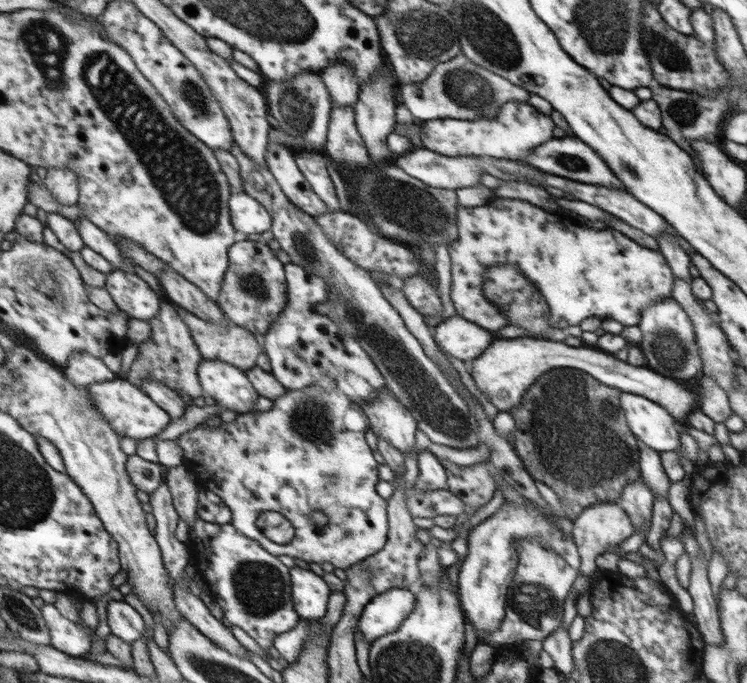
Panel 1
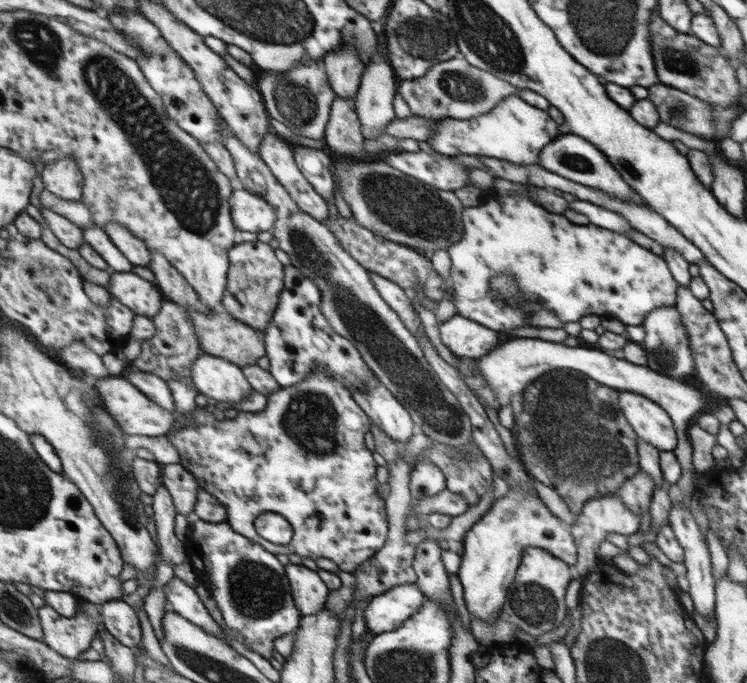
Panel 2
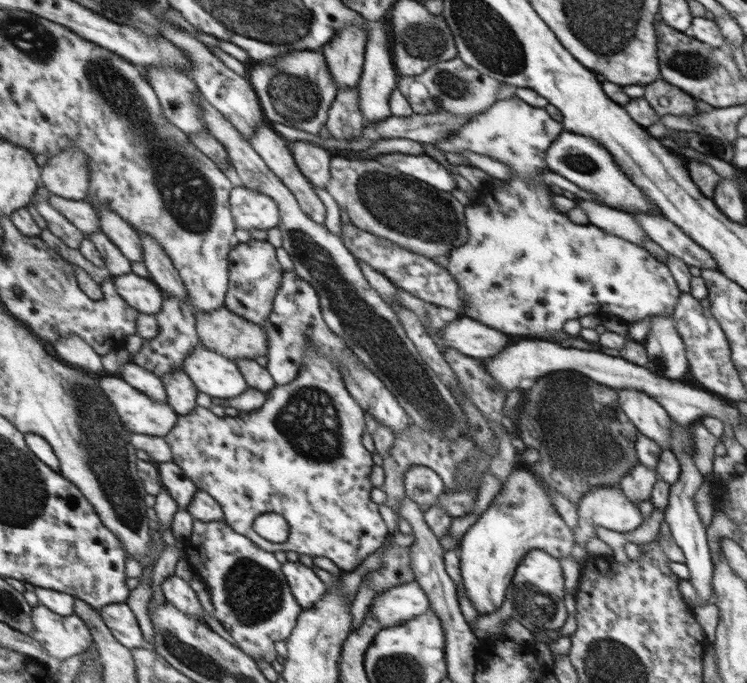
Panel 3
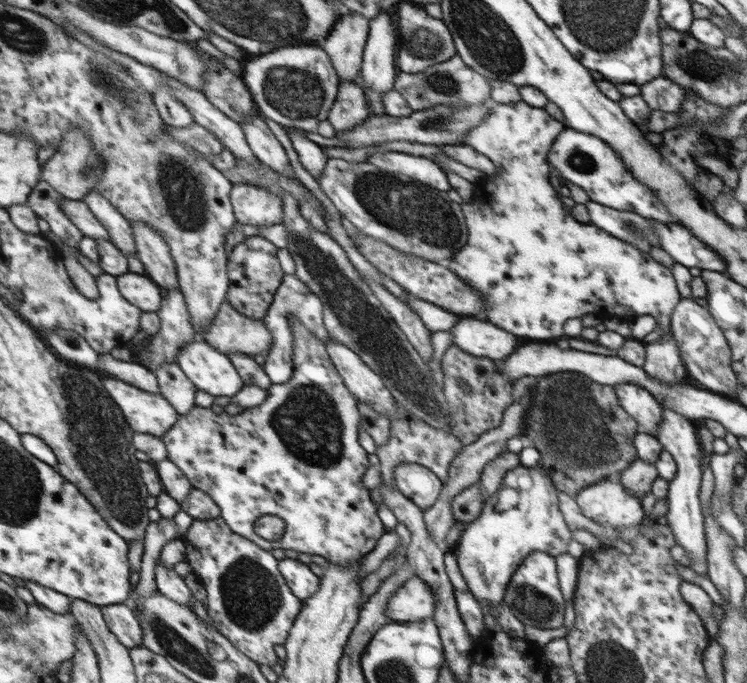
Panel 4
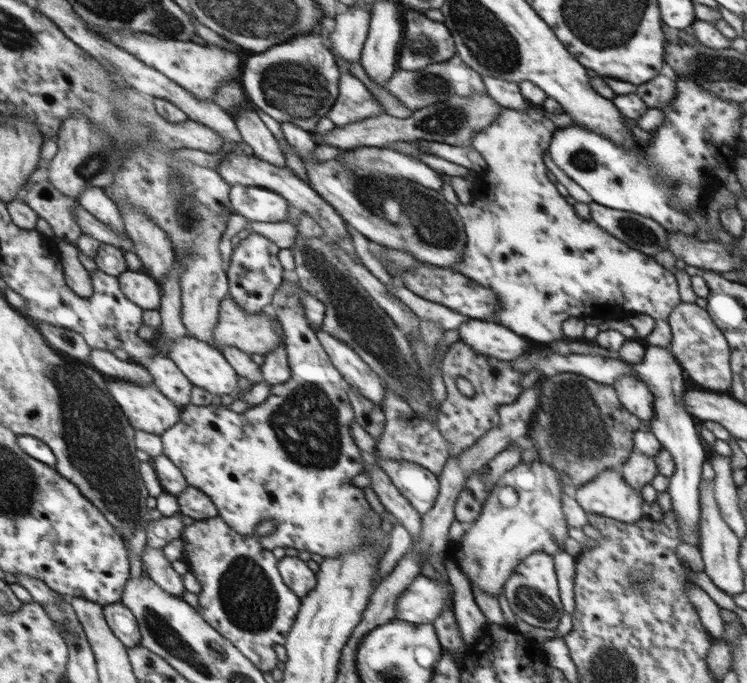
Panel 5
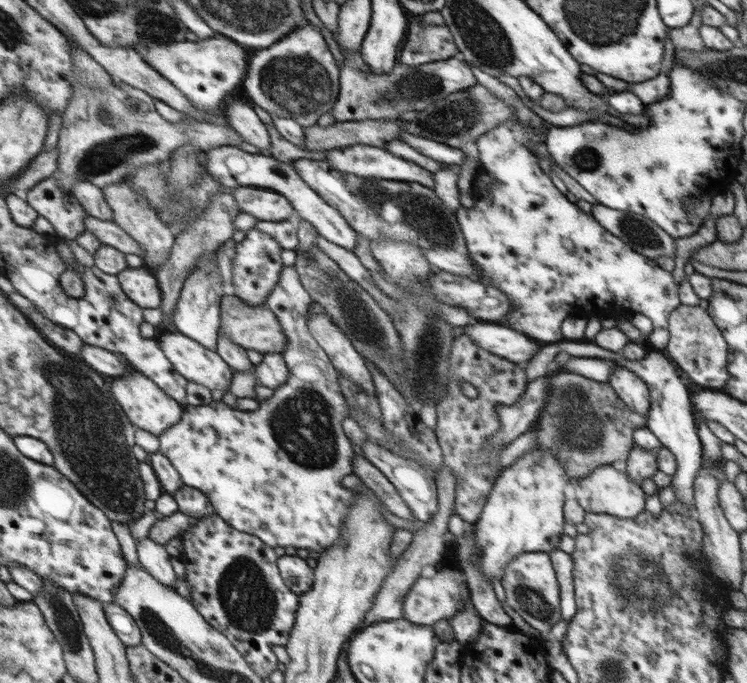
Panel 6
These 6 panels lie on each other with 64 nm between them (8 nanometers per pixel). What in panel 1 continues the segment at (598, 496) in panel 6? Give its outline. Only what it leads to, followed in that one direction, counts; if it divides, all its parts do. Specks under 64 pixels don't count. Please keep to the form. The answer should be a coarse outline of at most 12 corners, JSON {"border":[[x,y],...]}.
{"border":[[617,503],[584,508],[570,536],[582,575],[636,532]]}

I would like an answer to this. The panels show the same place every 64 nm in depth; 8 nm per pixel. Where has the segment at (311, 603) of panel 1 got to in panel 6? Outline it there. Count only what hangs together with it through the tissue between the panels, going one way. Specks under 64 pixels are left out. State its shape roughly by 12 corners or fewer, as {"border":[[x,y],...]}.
{"border":[[282,555],[280,576],[299,598],[313,582],[311,568],[297,555]]}

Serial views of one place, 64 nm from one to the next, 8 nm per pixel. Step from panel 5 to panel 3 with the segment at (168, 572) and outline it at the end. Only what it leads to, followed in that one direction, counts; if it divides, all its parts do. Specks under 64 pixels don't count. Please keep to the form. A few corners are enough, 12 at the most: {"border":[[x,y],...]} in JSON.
{"border":[[173,575],[161,583],[166,600],[205,622],[205,610],[188,581]]}

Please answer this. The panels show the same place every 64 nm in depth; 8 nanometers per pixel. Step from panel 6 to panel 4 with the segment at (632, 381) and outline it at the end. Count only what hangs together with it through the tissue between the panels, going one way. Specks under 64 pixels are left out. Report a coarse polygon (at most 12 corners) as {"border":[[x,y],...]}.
{"border":[[627,382],[614,389],[625,412],[655,437],[663,408],[652,393]]}

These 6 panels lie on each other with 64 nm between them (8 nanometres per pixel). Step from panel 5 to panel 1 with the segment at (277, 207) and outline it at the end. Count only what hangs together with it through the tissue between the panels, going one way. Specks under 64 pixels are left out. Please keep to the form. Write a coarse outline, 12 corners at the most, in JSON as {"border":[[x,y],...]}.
{"border":[[248,193],[228,198],[234,230],[260,234],[270,213]]}

